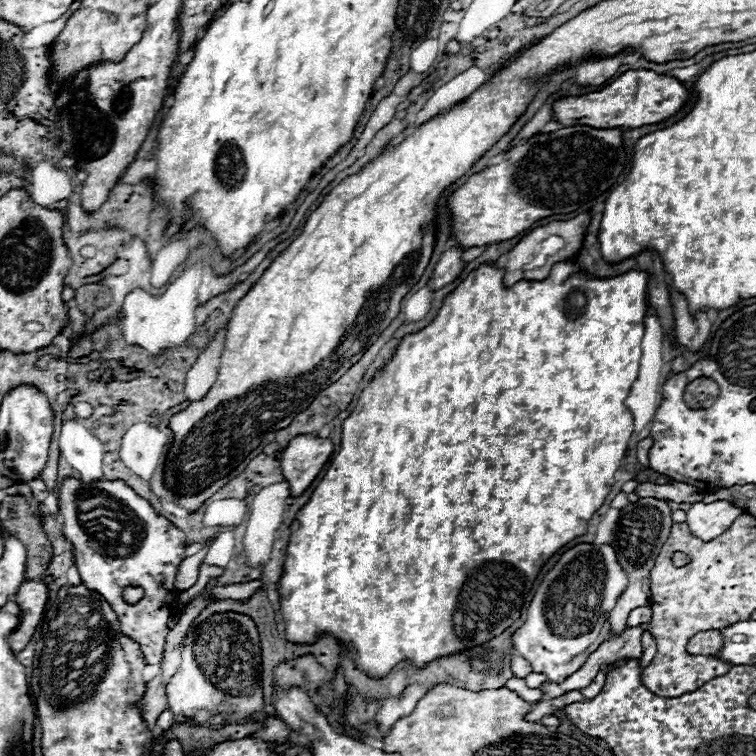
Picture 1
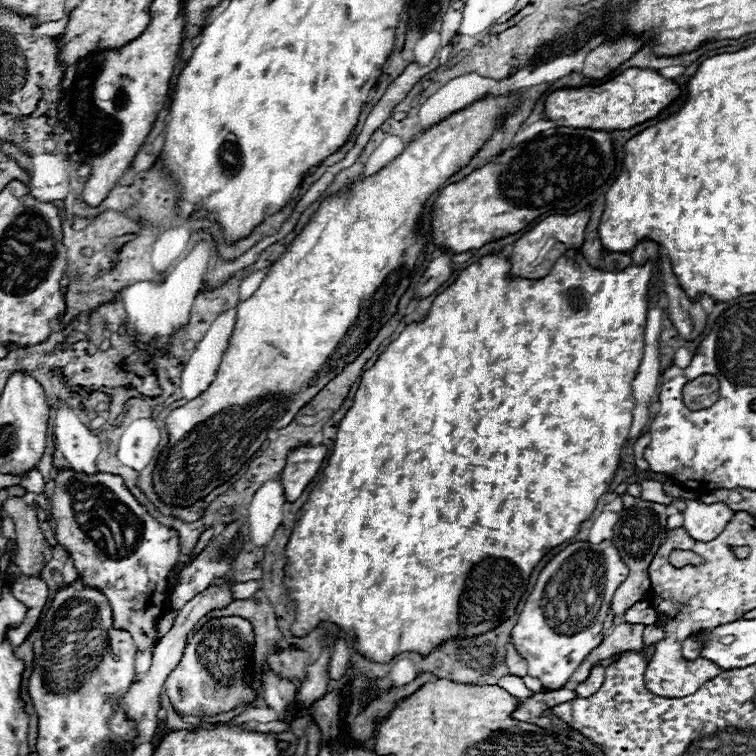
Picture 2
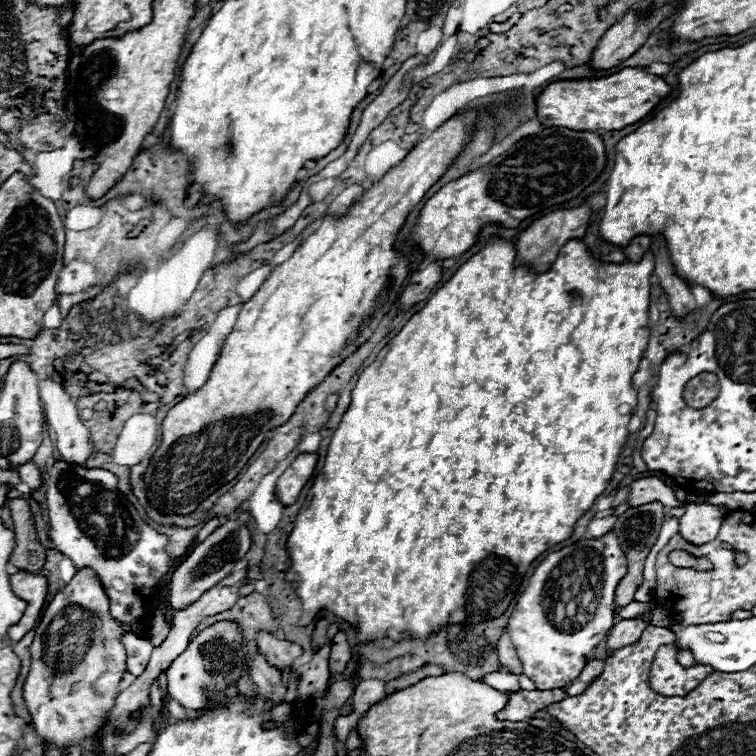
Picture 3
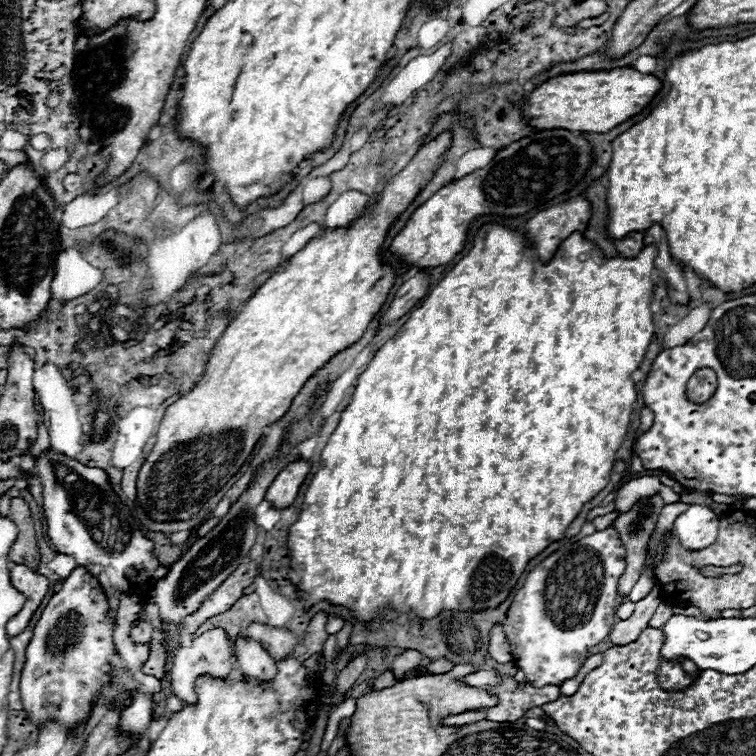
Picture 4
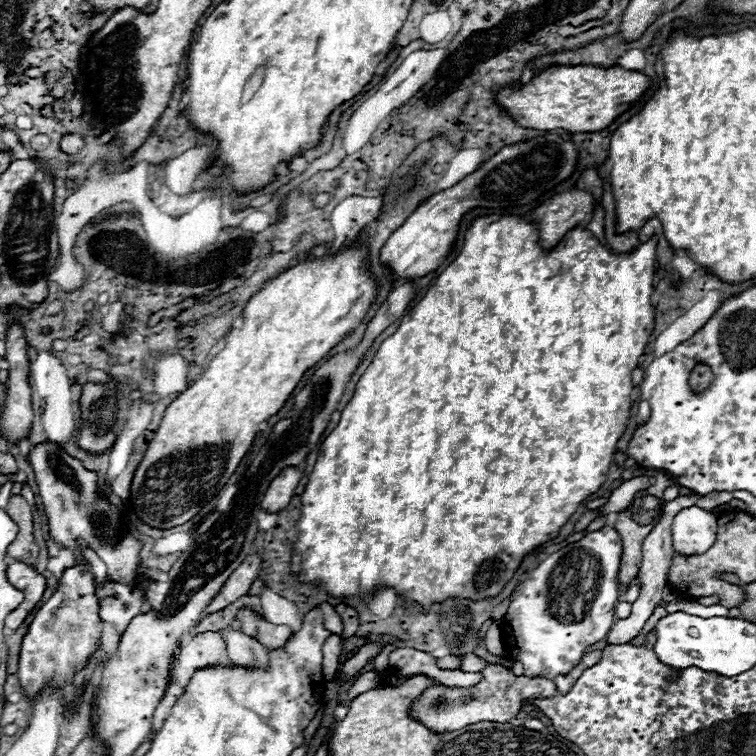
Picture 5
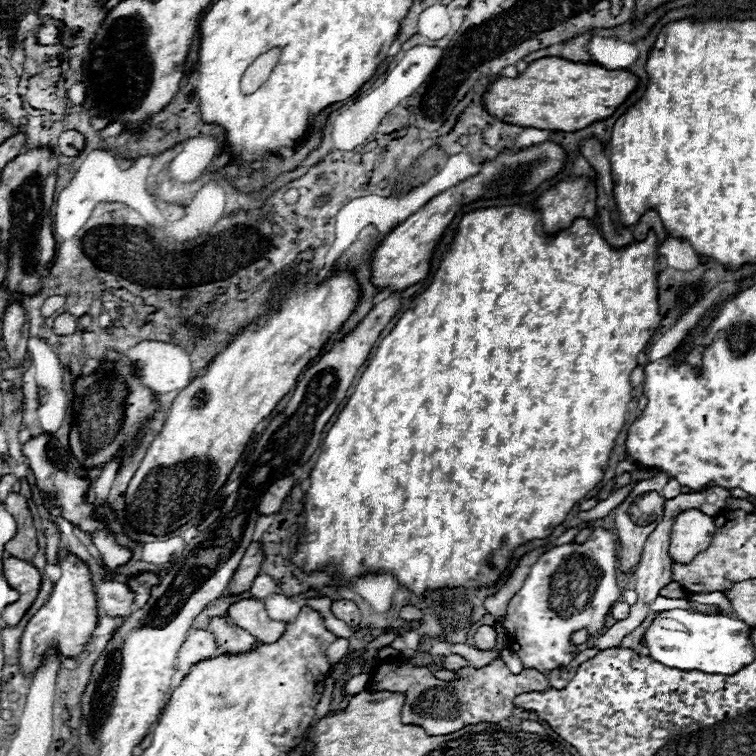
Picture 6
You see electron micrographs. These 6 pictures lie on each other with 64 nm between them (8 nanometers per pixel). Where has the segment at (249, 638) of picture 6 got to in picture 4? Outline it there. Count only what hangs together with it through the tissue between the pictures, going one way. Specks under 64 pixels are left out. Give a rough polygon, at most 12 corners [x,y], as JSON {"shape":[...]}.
{"shape":[[234,640],[234,670],[258,680],[276,674],[256,640]]}

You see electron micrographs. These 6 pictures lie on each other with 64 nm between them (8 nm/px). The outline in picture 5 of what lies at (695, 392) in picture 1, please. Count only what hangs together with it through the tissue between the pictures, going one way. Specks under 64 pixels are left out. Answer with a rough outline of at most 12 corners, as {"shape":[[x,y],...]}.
{"shape":[[704,364],[696,365],[696,378],[690,378],[694,390],[705,390],[714,376]]}

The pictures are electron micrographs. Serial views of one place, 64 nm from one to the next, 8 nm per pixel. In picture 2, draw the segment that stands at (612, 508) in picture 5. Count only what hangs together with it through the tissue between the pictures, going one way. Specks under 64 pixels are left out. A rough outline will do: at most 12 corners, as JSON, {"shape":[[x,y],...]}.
{"shape":[[658,480],[640,482],[637,500],[666,504],[674,498],[664,492]]}

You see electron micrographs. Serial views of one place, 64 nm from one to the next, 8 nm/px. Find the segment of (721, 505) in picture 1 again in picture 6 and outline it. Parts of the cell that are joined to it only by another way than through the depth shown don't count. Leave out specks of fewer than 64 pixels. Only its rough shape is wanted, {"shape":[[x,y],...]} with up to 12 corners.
{"shape":[[682,512],[672,526],[670,560],[688,564],[708,548],[714,518]]}

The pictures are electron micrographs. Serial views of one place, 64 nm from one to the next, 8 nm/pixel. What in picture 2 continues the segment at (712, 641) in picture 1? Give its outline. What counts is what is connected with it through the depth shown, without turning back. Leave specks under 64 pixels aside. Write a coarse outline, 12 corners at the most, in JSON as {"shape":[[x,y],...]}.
{"shape":[[686,638],[682,644],[682,656],[696,660],[700,644],[694,638]]}

